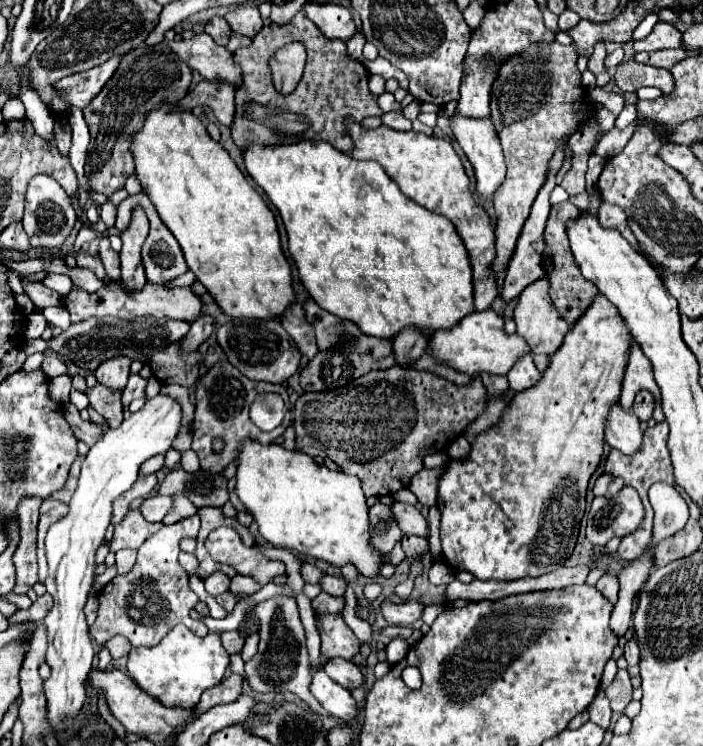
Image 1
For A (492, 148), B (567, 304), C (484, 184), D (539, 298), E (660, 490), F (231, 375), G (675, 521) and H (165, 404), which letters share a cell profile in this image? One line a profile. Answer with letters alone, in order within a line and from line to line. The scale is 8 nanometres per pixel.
A C
B
D
E G
F
H

